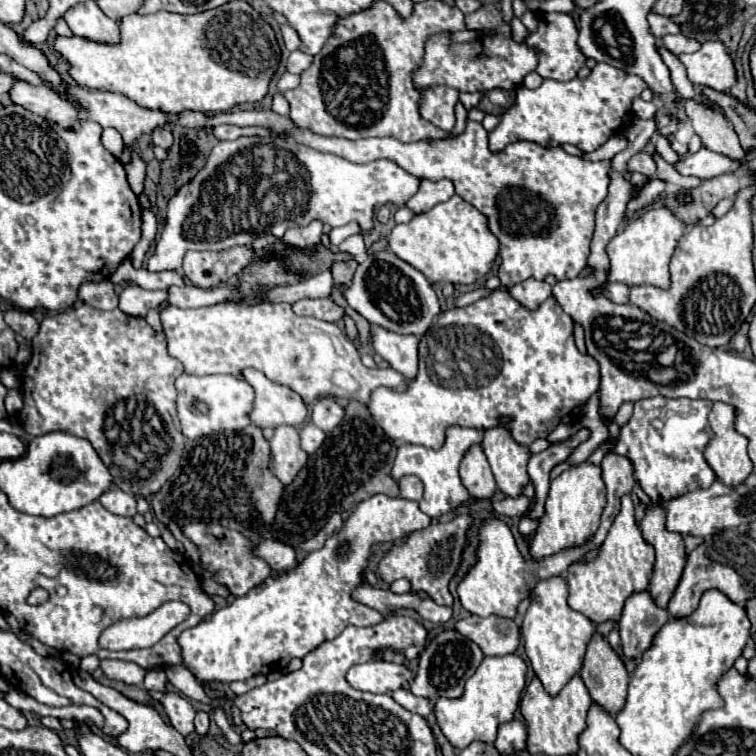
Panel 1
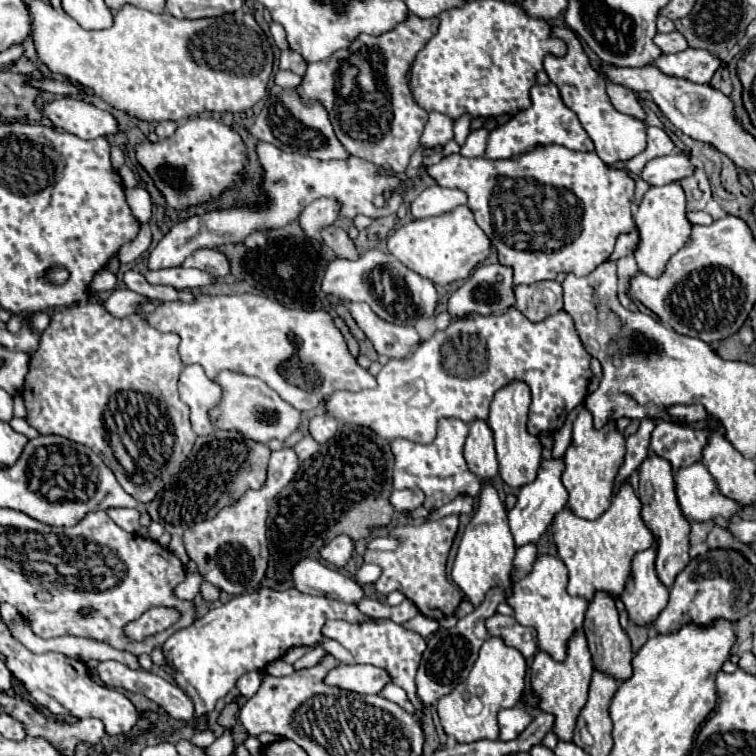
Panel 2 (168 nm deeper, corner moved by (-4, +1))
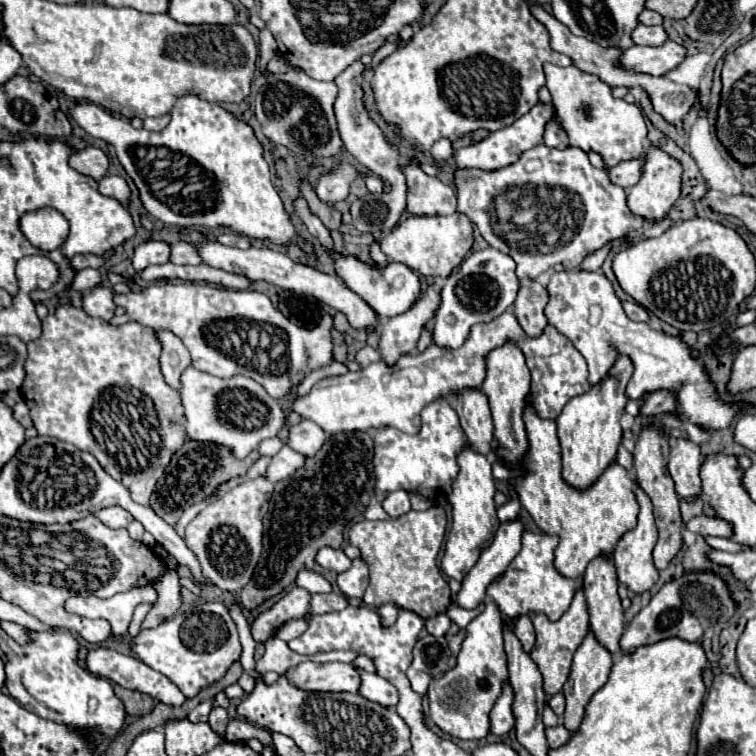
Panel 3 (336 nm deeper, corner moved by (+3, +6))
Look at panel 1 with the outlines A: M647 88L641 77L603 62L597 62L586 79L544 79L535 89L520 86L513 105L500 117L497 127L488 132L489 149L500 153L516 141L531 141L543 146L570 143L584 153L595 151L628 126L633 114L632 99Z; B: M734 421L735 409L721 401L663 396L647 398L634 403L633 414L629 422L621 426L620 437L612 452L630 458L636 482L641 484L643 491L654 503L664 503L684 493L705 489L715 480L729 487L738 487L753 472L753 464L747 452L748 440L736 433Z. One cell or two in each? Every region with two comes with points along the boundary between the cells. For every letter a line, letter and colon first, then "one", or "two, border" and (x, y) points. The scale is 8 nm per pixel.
A: one
B: two, border (713, 402), (707, 415), (712, 433), (702, 451), (702, 455), (716, 479)

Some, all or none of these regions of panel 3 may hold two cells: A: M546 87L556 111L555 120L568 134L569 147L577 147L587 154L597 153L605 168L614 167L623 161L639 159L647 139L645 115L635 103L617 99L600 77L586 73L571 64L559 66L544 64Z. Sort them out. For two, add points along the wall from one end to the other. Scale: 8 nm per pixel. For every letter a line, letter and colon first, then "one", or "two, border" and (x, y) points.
A: one

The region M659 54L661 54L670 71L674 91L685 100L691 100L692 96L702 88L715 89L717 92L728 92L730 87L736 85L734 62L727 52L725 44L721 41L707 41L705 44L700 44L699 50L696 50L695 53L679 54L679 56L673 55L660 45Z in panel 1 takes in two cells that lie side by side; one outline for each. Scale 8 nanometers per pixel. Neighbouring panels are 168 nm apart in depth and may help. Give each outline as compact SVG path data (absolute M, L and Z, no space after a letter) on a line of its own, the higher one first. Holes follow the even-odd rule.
M707 41L691 54L679 54L688 78L694 86L728 92L736 85L734 62L721 41Z
M663 46L659 47L659 54L665 65L667 65L670 71L671 82L674 85L674 91L677 92L685 100L691 100L694 94L699 92L699 87L694 86L691 83L683 64L680 64L678 56L673 55L673 53L668 52Z

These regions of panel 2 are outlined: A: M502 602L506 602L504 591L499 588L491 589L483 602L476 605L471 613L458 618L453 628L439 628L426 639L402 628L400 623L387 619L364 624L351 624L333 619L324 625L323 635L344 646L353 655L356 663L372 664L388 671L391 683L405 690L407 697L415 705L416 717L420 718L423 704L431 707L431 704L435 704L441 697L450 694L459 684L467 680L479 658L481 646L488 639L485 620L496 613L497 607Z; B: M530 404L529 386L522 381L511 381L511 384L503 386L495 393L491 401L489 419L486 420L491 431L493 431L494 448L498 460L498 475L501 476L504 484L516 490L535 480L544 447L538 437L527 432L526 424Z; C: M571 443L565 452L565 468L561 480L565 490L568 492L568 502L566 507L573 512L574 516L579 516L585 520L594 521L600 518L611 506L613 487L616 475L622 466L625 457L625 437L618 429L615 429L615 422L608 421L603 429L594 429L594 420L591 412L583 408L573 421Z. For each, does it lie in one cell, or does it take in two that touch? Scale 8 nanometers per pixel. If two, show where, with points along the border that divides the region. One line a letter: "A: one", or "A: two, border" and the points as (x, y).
A: two, border (426, 639), (426, 647), (421, 654), (414, 675), (415, 692), (423, 703)
B: one
C: one

